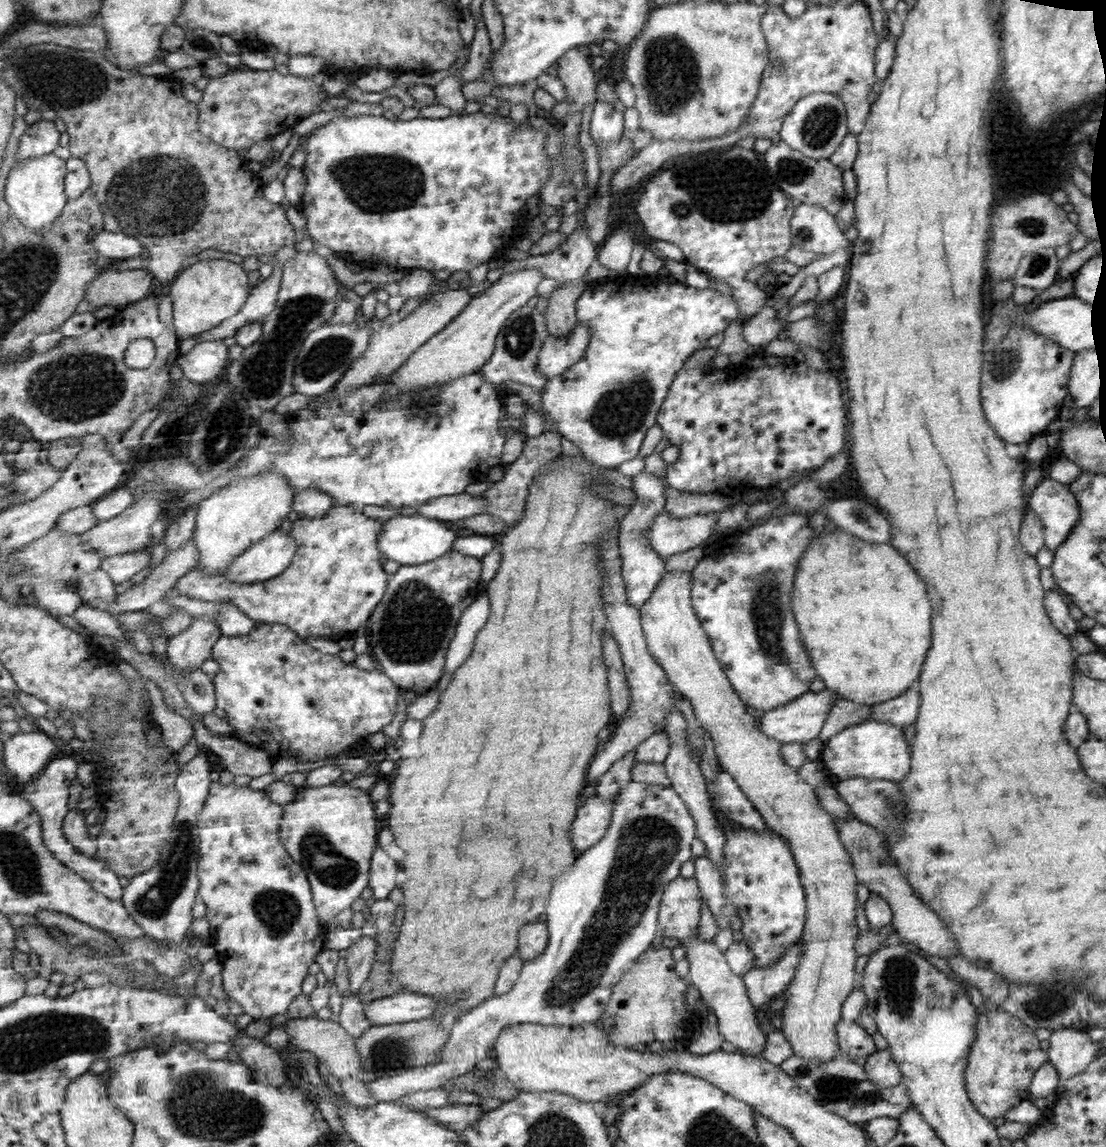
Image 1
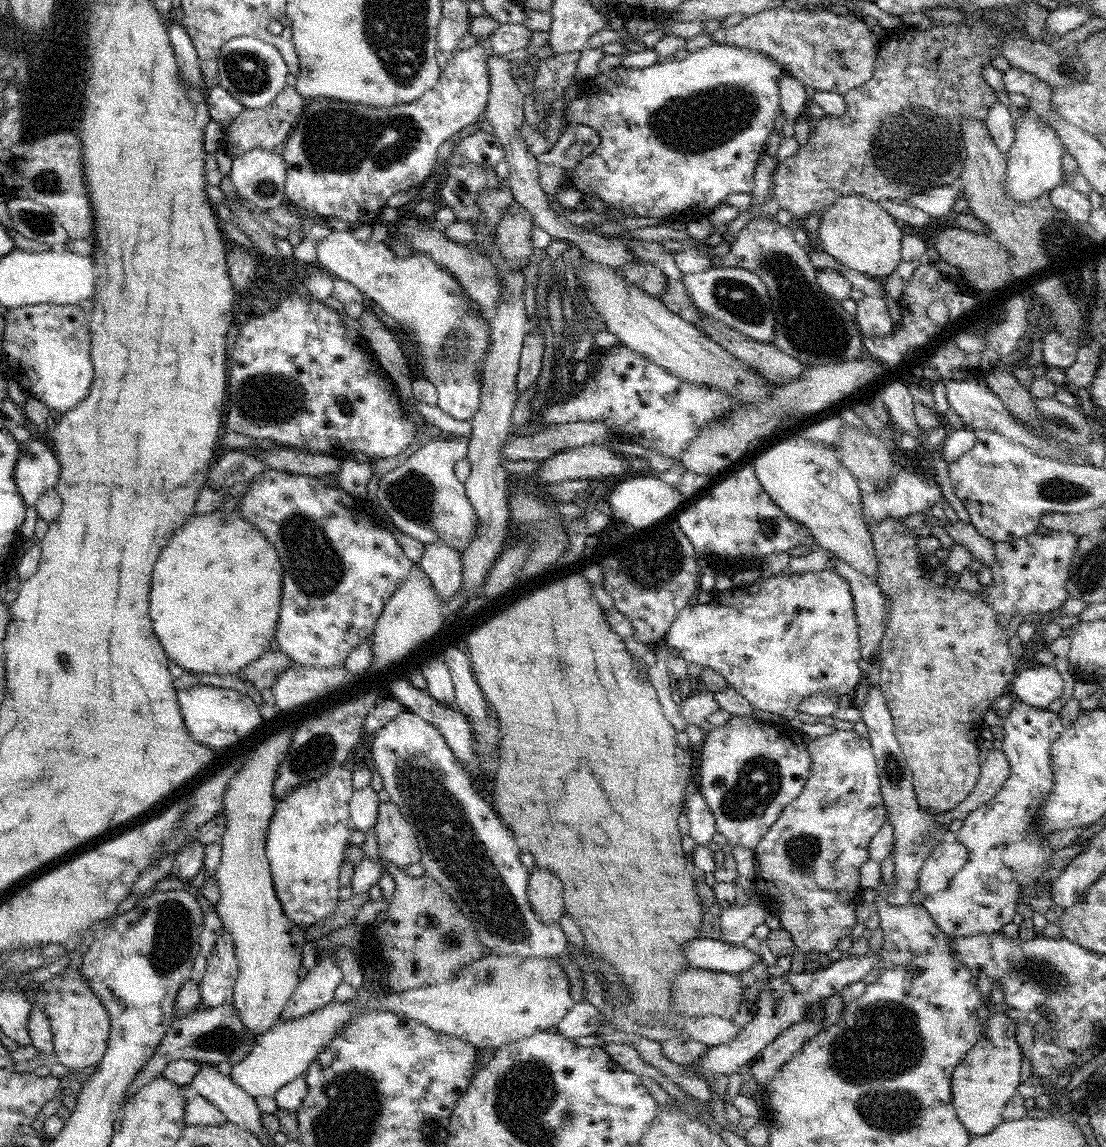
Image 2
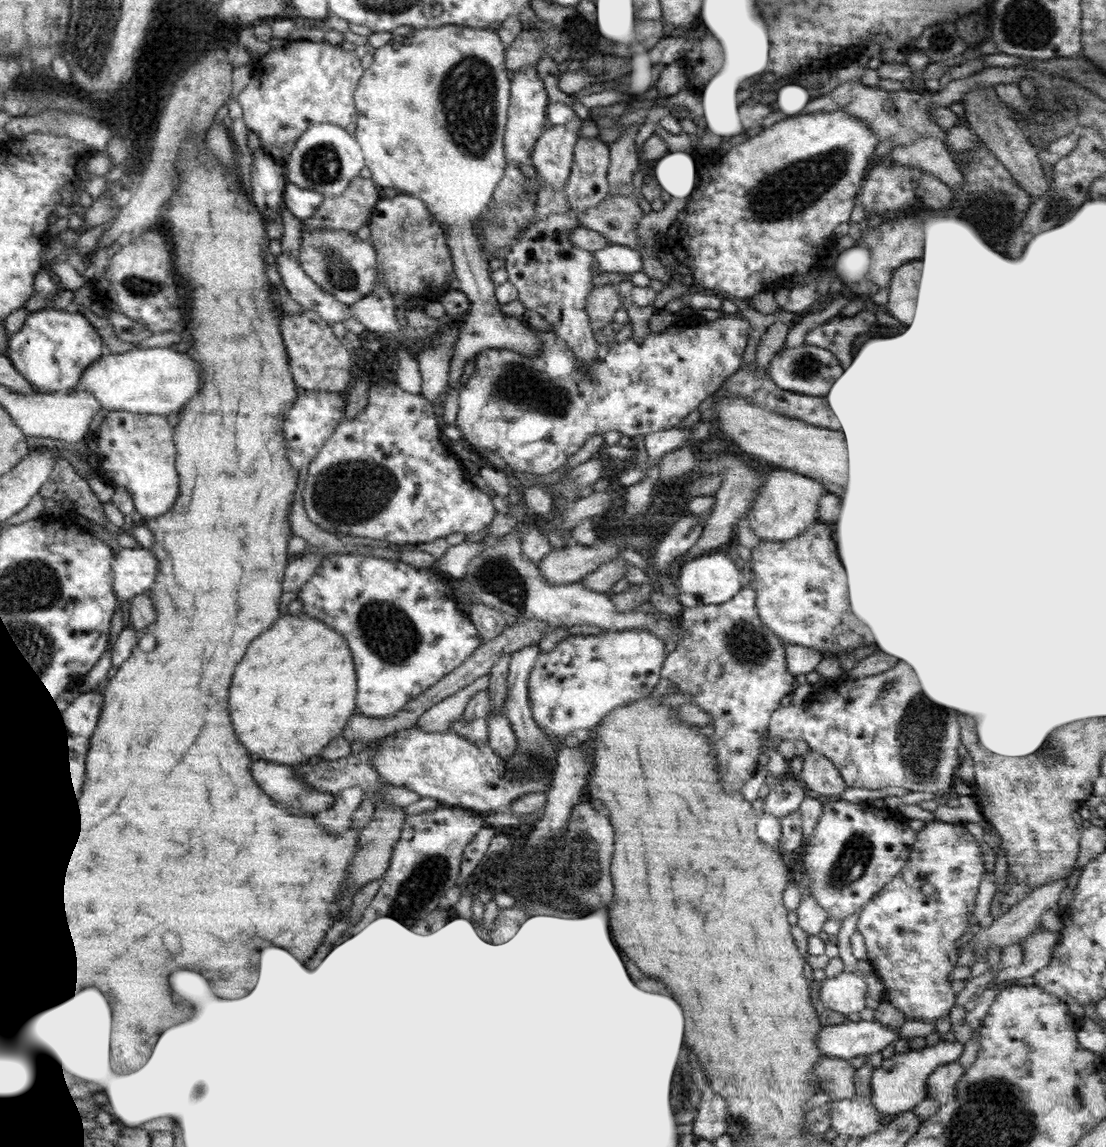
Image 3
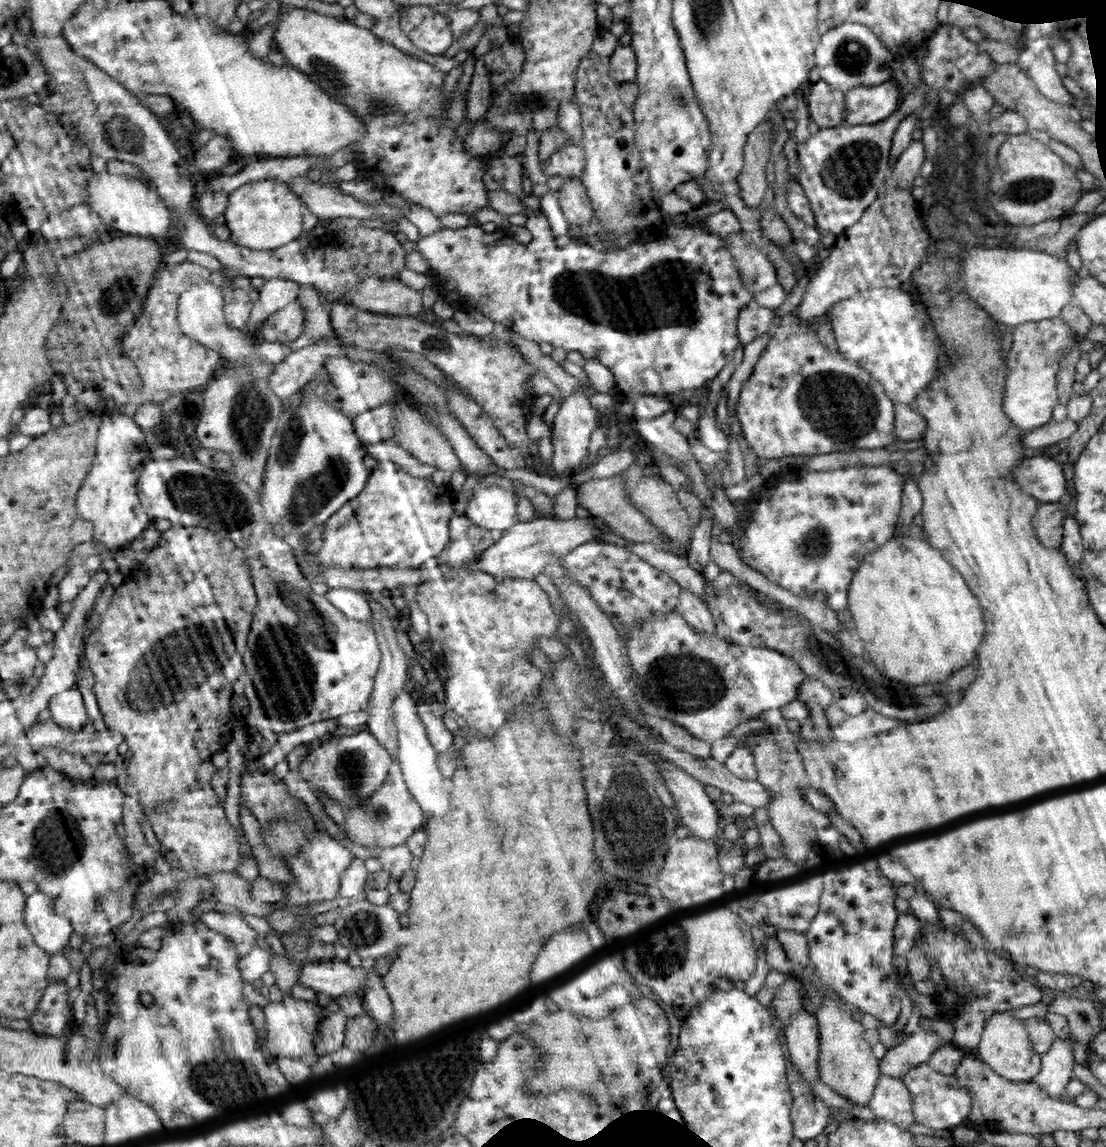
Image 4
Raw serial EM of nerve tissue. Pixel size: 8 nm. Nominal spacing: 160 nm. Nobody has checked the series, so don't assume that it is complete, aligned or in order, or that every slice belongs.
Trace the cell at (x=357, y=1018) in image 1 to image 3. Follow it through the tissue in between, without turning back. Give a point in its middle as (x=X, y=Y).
(x=845, y=995)

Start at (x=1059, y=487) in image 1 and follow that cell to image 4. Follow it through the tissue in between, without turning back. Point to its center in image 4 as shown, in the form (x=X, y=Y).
(x=1043, y=478)

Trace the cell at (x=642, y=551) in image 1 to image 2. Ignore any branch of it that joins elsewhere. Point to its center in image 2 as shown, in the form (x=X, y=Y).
(x=442, y=563)

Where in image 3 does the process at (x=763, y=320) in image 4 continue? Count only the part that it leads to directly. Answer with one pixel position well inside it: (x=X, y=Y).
(x=432, y=112)

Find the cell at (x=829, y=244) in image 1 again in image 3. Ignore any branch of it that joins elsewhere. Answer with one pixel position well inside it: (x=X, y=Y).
(x=342, y=264)

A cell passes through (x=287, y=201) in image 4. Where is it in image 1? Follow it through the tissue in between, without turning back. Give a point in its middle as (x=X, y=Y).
(x=205, y=295)

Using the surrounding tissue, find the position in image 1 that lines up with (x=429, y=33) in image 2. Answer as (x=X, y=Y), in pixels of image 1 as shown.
(x=637, y=84)

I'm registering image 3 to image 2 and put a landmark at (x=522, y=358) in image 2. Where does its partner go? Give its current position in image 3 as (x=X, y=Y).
(x=600, y=436)

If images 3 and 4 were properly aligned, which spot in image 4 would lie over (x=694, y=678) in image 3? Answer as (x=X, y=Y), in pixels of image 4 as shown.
(x=505, y=598)

